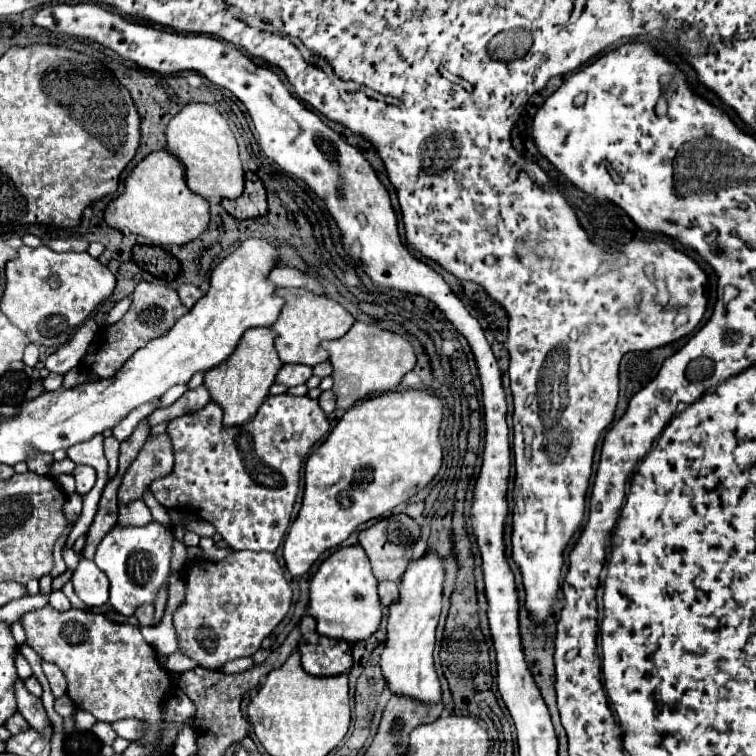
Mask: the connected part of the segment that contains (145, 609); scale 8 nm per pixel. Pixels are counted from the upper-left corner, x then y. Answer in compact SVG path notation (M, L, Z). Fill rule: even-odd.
M152 603L140 605L134 615L140 621L140 625L152 625L152 621L154 621L154 605Z

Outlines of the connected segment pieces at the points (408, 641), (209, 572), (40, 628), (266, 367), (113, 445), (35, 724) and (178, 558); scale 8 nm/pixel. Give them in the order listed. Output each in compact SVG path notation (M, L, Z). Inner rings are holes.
M438 551L424 553L420 559L412 561L400 583L400 599L390 605L388 619L388 639L386 649L380 659L382 673L392 693L422 699L424 703L440 701L440 679L434 669L434 645L436 645L436 625L442 613L442 593L444 593L444 557Z
M230 551L222 561L196 559L188 561L186 569L186 597L184 603L174 611L174 629L178 637L178 651L194 659L200 667L208 671L220 671L228 661L254 655L264 637L268 637L274 627L284 619L292 603L292 587L286 581L284 569L274 553L254 553L254 551Z
M46 605L20 617L26 643L50 663L56 663L68 679L68 695L78 709L90 711L98 721L118 721L126 717L142 719L150 725L144 745L152 745L160 731L160 705L170 691L170 677L158 661L136 625L112 623L102 613L80 609L56 611Z
M254 327L246 331L234 349L234 353L220 363L218 367L212 367L204 375L204 385L210 391L212 401L216 401L224 411L224 423L230 425L242 425L250 421L258 407L268 397L268 389L274 385L274 379L284 365L274 349L276 333L270 327Z
M114 435L104 439L104 453L106 453L106 459L110 463L110 467L108 467L108 481L112 481L116 477L116 473L118 473L118 447L120 447L120 443L116 441Z
M22 679L14 681L14 693L16 693L16 701L18 701L18 711L22 713L22 717L30 723L32 729L44 731L48 727L48 715L42 707L42 701L34 699L34 695L30 695L30 691L24 687Z
M174 539L174 545L172 545L172 563L170 563L170 573L176 573L184 567L184 561L186 561L186 545L178 539Z

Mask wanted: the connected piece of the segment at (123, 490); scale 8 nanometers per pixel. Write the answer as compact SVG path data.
M160 433L150 437L122 477L118 489L118 503L128 505L136 499L142 499L150 483L170 475L172 467L174 467L174 447L168 435Z

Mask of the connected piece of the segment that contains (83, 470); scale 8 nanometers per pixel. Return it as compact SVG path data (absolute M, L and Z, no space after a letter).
M76 465L72 475L76 479L76 493L80 495L86 495L96 483L96 469L90 465Z

